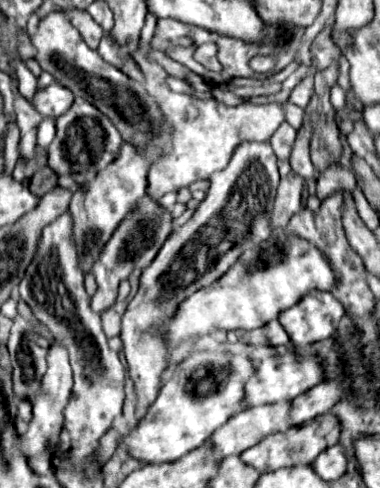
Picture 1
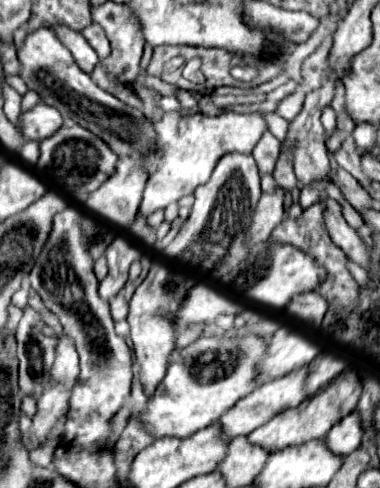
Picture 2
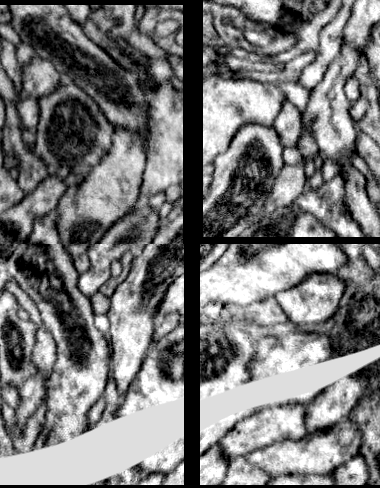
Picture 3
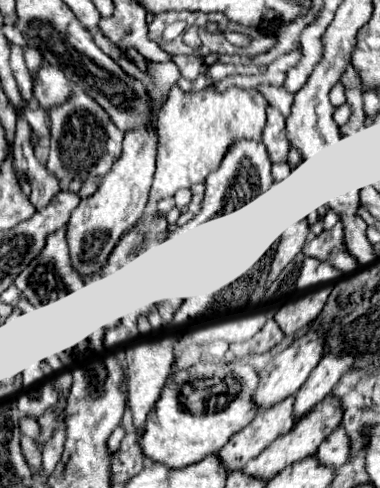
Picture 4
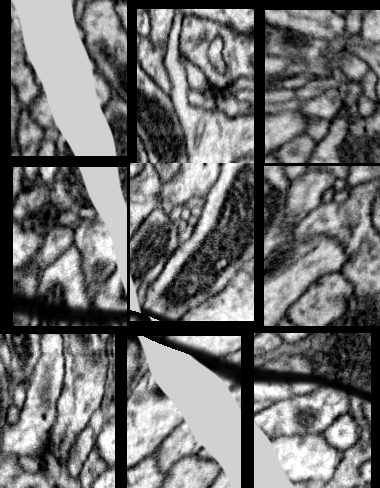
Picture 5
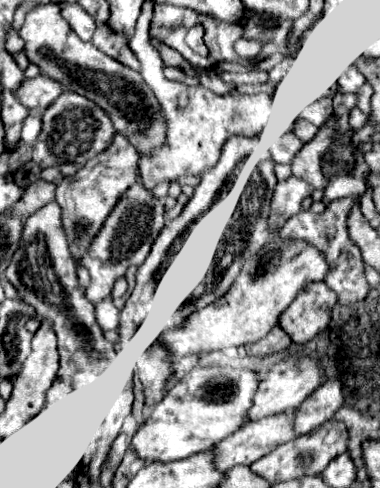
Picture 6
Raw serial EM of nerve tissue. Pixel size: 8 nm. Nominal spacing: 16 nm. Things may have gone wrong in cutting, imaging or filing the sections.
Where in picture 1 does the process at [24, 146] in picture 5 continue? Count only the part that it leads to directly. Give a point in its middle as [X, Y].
[27, 118]

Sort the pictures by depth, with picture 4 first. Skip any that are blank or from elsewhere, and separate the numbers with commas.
4, 3, 2, 1, 6, 5

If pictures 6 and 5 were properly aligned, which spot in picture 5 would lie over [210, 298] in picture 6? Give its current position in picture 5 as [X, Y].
[203, 297]

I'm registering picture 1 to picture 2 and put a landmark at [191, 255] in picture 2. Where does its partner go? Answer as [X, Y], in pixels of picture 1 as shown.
[213, 229]

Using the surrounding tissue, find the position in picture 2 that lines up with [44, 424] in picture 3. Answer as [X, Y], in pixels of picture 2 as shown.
[64, 433]

